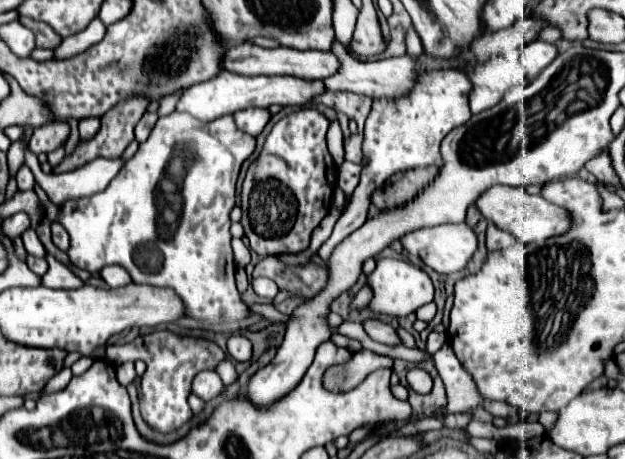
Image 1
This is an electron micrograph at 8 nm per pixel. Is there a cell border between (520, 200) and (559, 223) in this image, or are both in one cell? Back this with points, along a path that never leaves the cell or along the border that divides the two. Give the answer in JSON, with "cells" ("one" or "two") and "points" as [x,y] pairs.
{"cells":"one","points":[[539,204]]}

